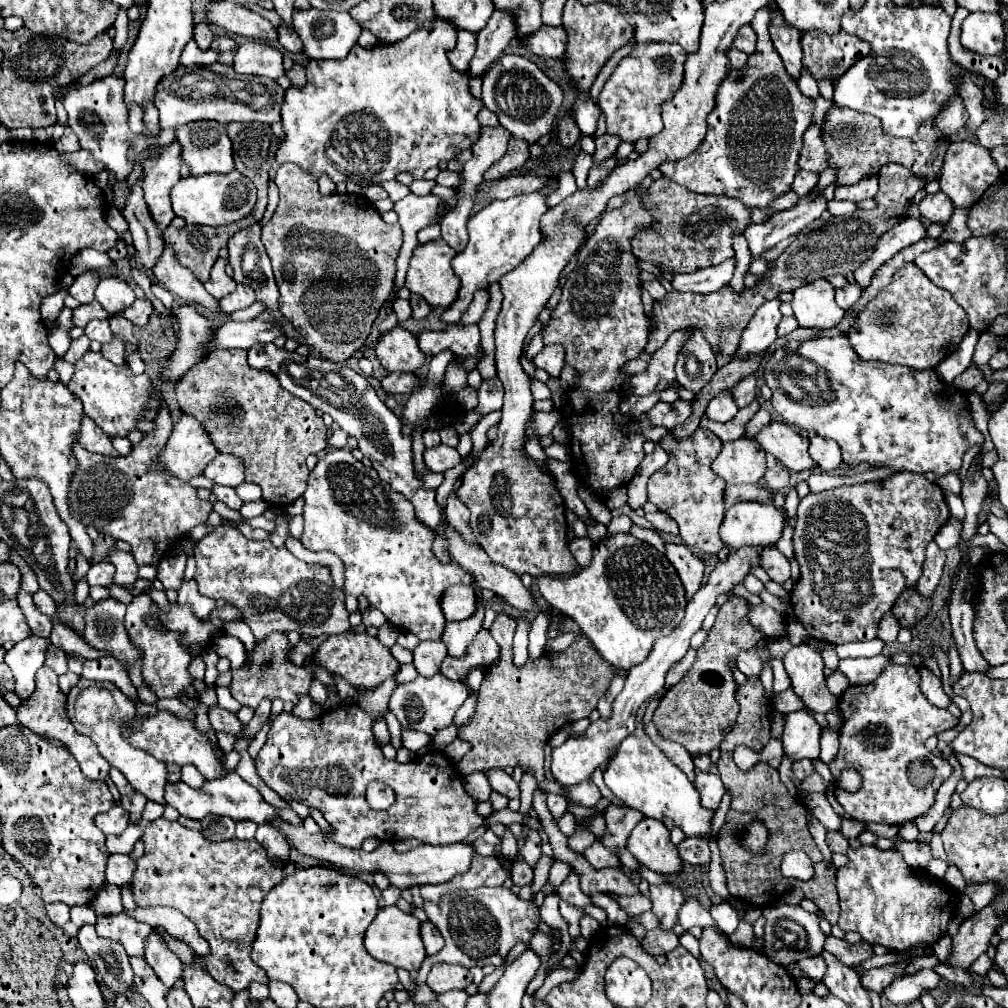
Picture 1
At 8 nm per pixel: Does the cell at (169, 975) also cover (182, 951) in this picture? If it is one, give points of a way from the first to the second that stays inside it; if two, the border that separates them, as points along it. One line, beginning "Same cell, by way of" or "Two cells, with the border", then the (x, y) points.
Two cells, with the border (157, 928), (157, 930), (169, 941), (170, 949), (180, 958), (180, 961), (182, 961), (183, 964)

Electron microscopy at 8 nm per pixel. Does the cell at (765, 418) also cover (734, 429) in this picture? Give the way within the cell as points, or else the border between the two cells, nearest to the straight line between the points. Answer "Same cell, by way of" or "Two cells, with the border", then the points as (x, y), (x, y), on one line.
Two cells, with the border (745, 436), (744, 431), (746, 431), (746, 423), (748, 423), (748, 421), (750, 421), (750, 419), (754, 417), (754, 415), (760, 410), (761, 407)

